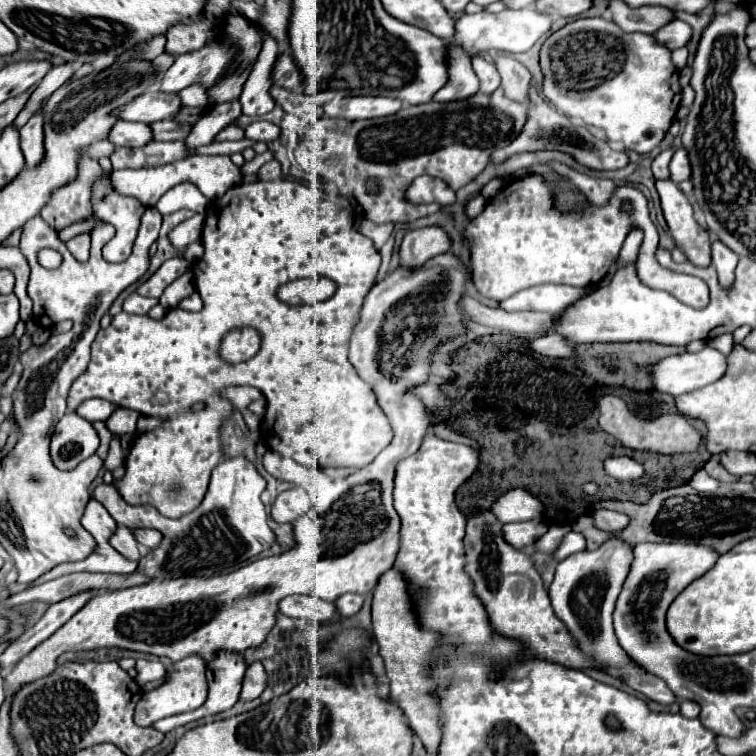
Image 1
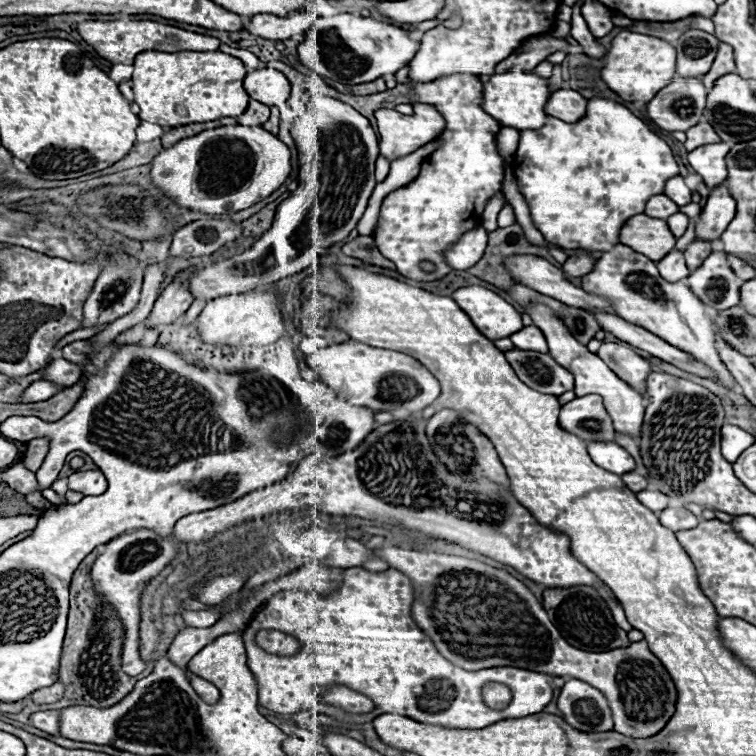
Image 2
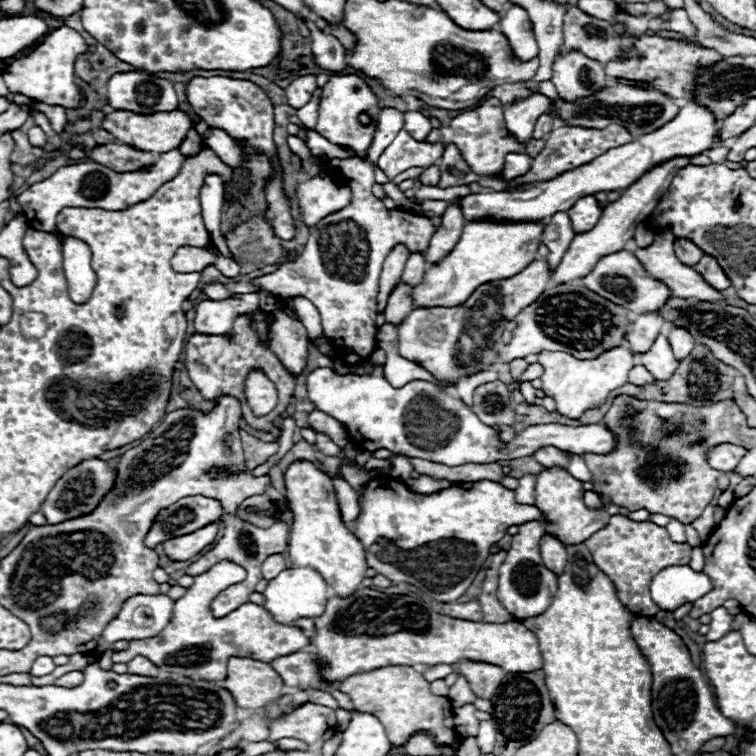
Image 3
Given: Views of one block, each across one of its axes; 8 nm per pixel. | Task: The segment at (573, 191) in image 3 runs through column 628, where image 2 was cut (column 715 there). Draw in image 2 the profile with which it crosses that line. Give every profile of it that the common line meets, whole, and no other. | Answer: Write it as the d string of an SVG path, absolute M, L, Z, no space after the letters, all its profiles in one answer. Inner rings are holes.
M726 142L720 144L708 144L700 146L692 152L688 152L688 164L702 176L704 184L708 188L718 186L720 182L726 180L726 154L730 146Z

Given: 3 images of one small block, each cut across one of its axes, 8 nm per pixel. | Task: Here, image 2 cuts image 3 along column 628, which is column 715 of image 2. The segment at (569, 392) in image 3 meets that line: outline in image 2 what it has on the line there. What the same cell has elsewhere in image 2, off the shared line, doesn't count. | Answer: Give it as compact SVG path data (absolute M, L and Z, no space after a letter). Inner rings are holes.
M616 244L612 250L604 252L598 258L594 270L582 278L582 288L586 292L602 294L604 298L612 300L616 312L624 320L644 326L652 334L664 338L668 344L692 354L702 364L710 366L718 374L722 386L726 388L734 386L732 374L726 370L714 348L712 322L706 320L704 316L706 306L690 292L690 288L684 282L664 280L650 258L634 252L624 244Z

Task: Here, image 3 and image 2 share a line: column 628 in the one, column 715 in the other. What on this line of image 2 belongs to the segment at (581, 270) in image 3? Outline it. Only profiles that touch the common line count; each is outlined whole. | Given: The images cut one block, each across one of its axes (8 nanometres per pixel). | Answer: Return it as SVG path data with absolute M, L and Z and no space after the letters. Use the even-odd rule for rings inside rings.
M726 182L710 188L704 212L696 222L696 238L706 242L718 240L726 230L726 226L732 222L734 214L736 214L736 200L732 198Z

